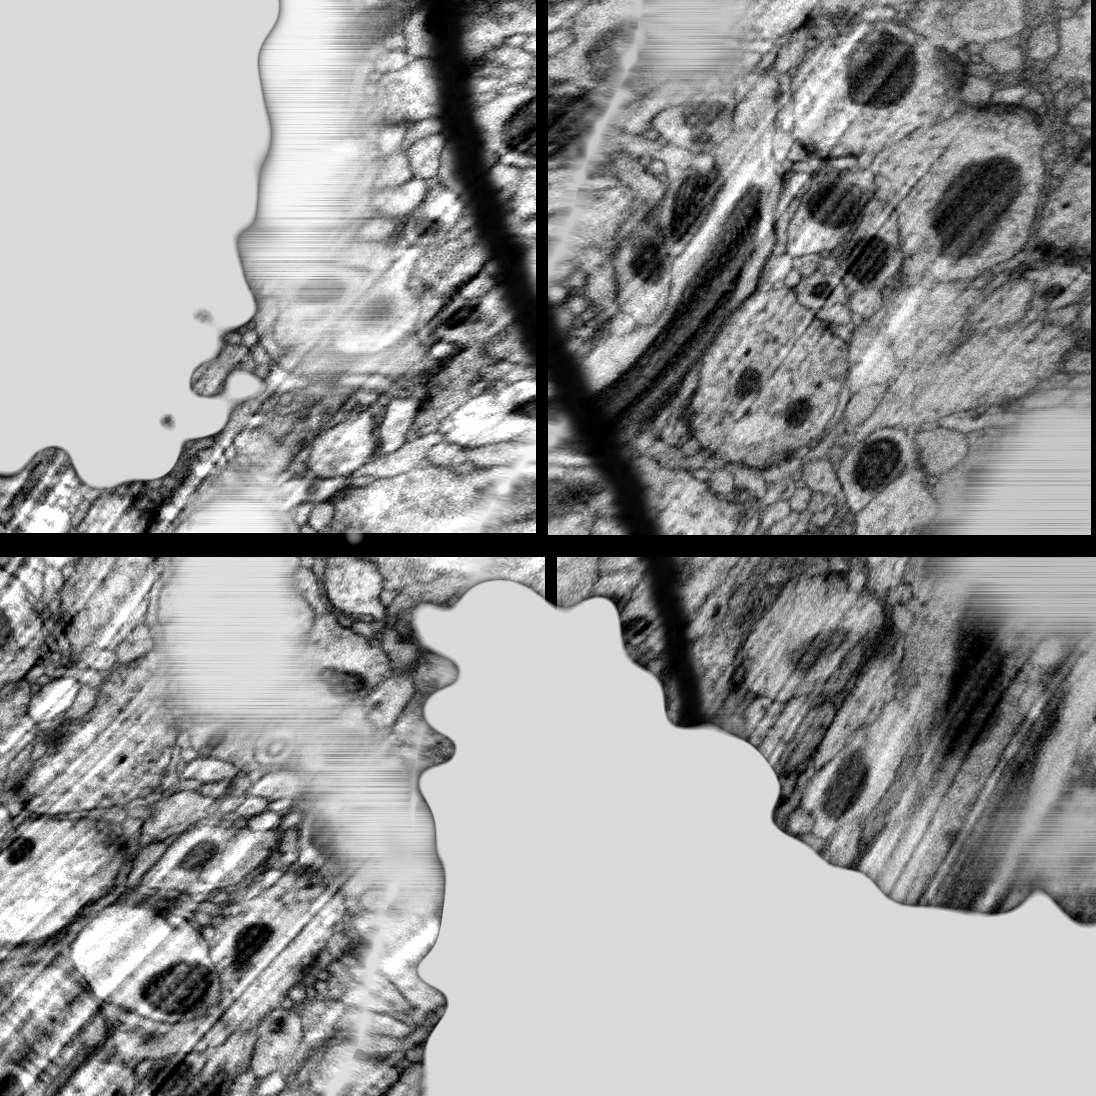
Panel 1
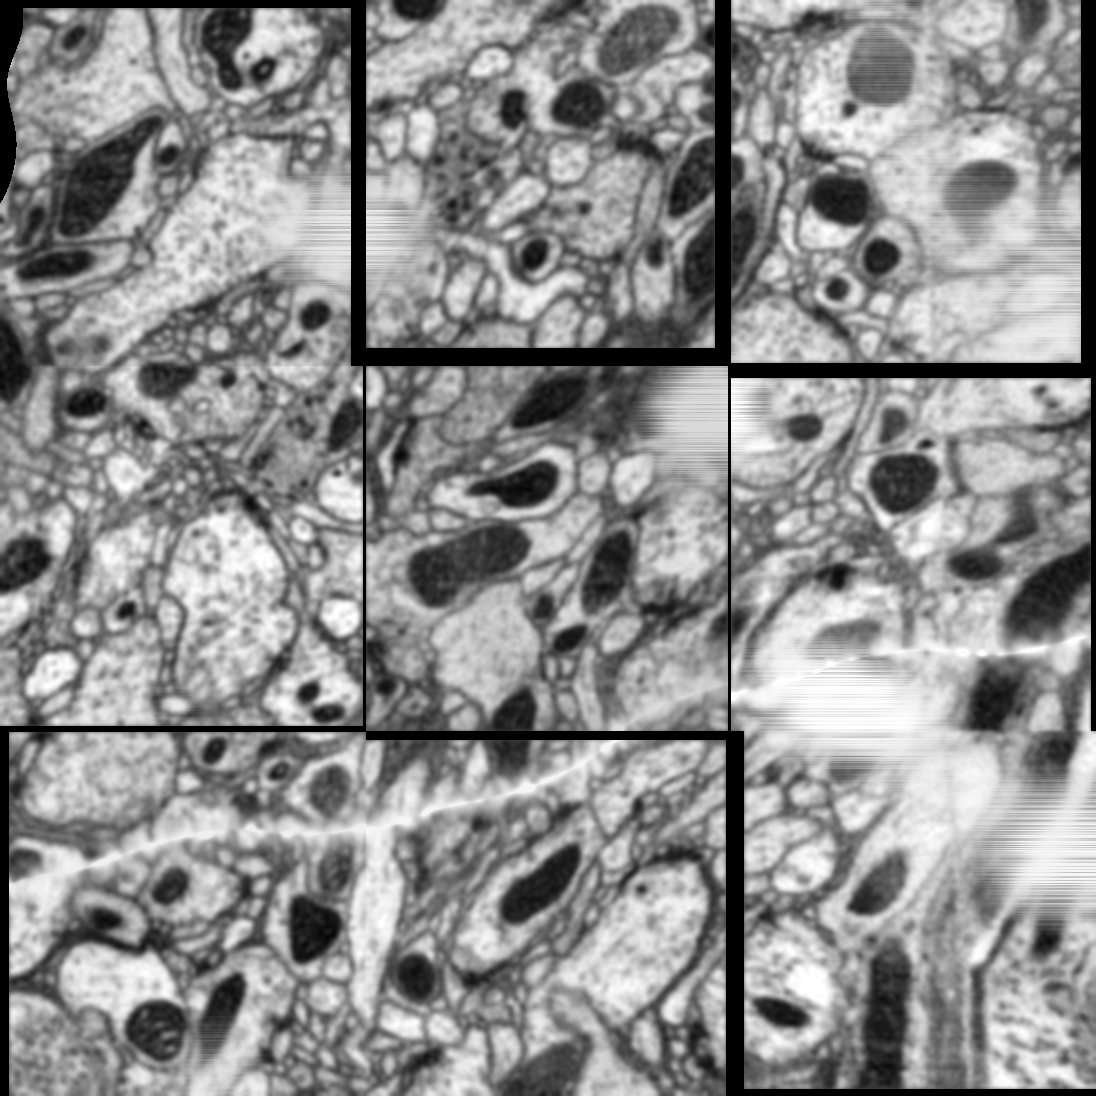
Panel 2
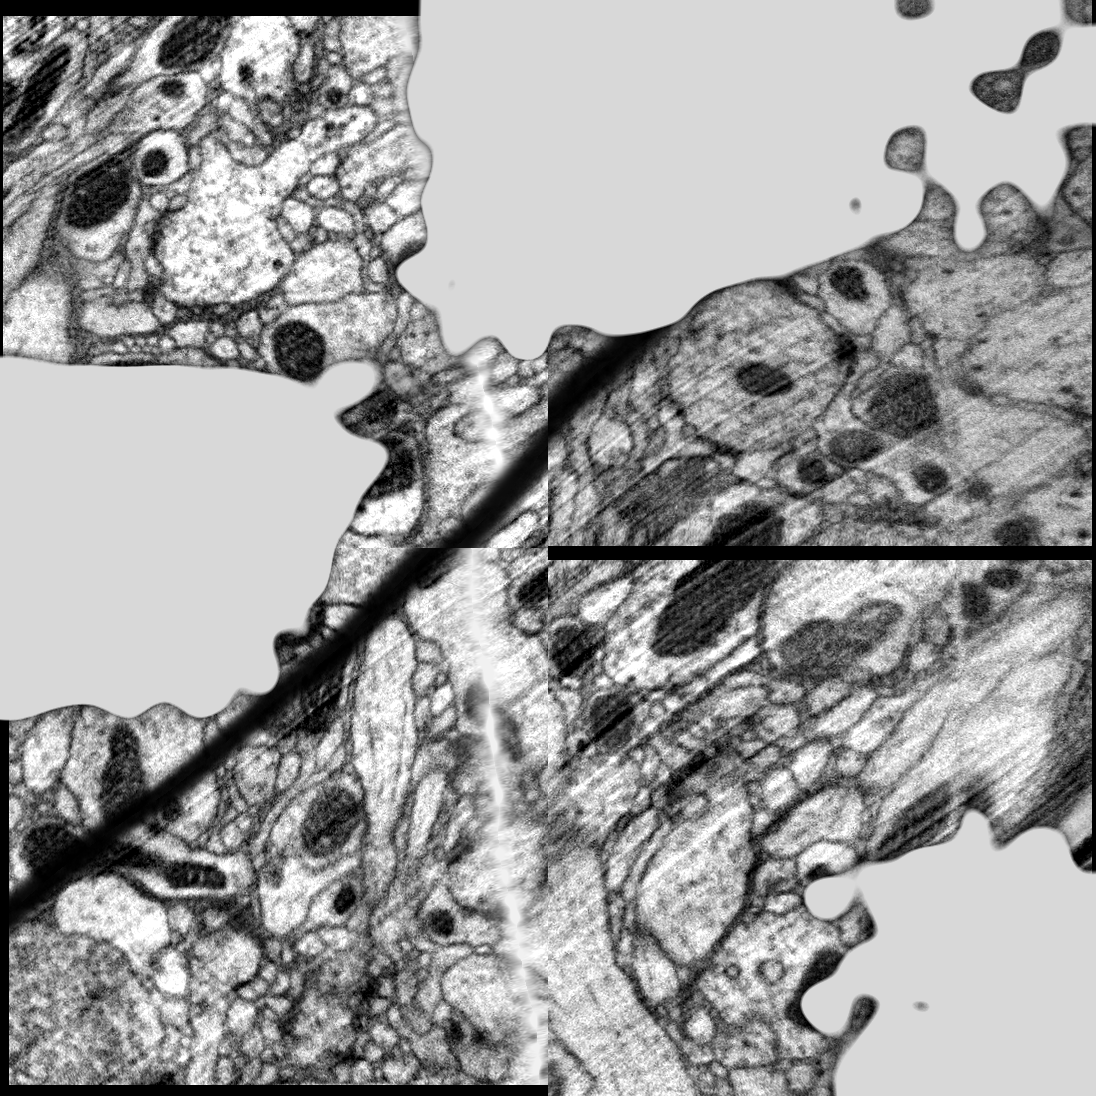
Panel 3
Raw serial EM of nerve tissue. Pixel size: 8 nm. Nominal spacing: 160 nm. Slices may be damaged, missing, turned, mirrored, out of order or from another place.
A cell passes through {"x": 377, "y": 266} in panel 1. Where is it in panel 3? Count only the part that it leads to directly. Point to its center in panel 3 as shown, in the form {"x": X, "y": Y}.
{"x": 330, "y": 269}

